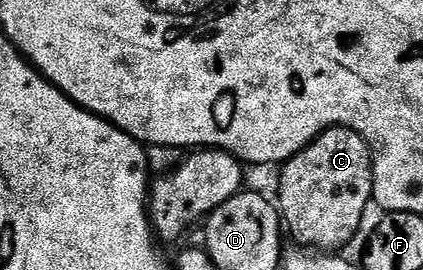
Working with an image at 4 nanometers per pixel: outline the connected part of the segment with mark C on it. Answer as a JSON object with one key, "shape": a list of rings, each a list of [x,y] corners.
{"shape":[[[328,128],[311,141],[299,154],[286,160],[281,168],[281,183],[276,185],[276,203],[284,227],[309,250],[341,250],[353,240],[353,235],[365,220],[365,211],[373,199],[373,151],[367,141],[350,128]]]}

